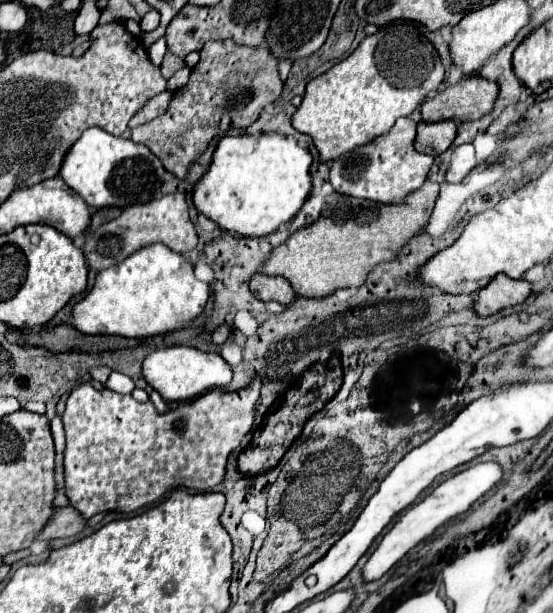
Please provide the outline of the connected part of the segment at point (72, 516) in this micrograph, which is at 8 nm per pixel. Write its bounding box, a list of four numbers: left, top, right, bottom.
[37,507,87,539]

